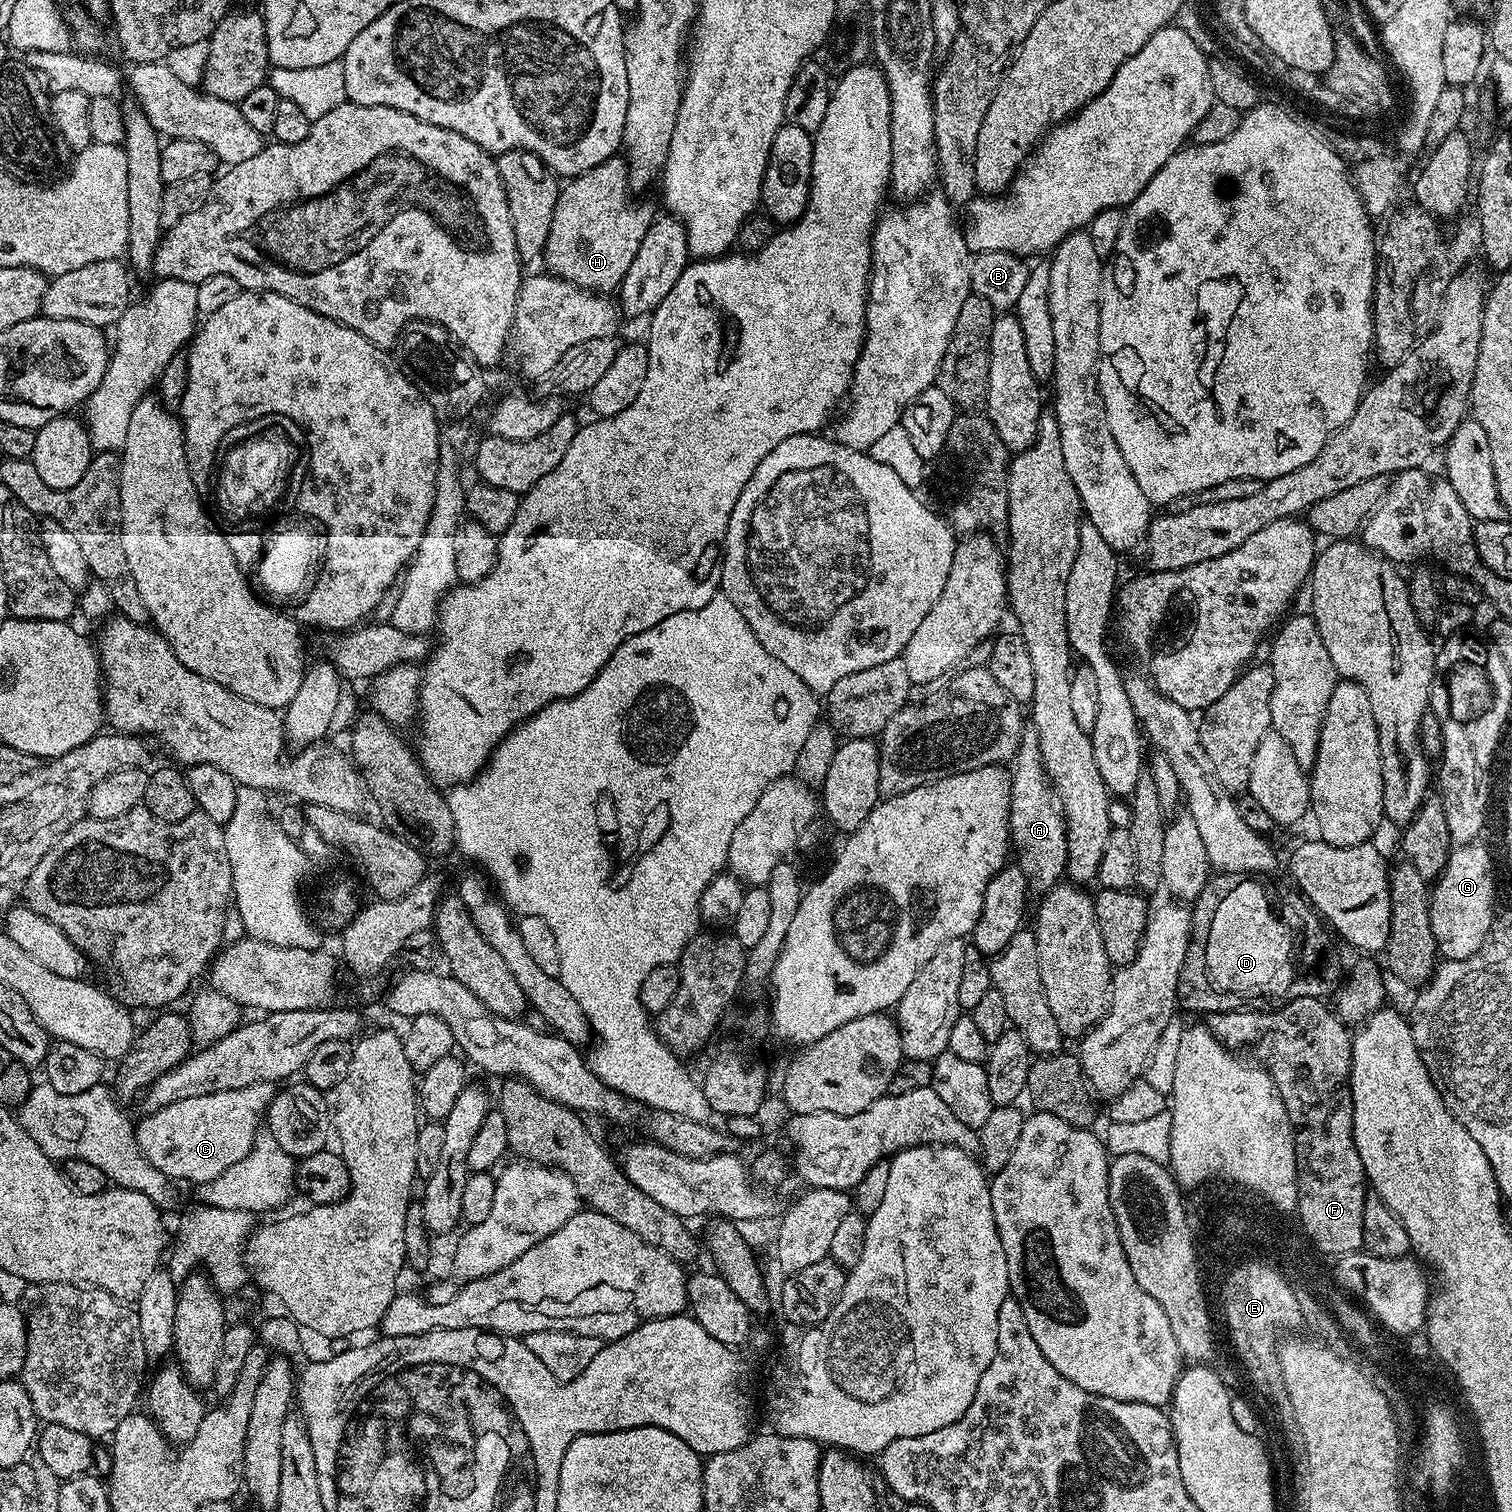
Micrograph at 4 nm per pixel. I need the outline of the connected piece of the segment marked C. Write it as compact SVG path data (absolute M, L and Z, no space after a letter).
M262 1083L246 1086L245 1089L222 1090L221 1093L172 1102L156 1113L145 1115L140 1120L141 1124L135 1125L136 1141L142 1154L146 1154L148 1161L154 1166L158 1166L158 1170L162 1170L162 1174L166 1174L174 1182L192 1180L193 1185L205 1184L218 1178L218 1174L222 1174L222 1170L230 1170L230 1166L234 1166L234 1162L242 1162L242 1158L246 1158L246 1154L250 1154L256 1141L256 1133L265 1119L268 1104L275 1093L275 1085Z

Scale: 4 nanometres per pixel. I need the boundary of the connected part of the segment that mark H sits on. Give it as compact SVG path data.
M620 154L569 179L560 189L554 218L550 222L550 234L542 257L542 264L548 267L545 269L560 280L590 292L615 293L654 219L650 205L635 204L632 199L628 166Z

